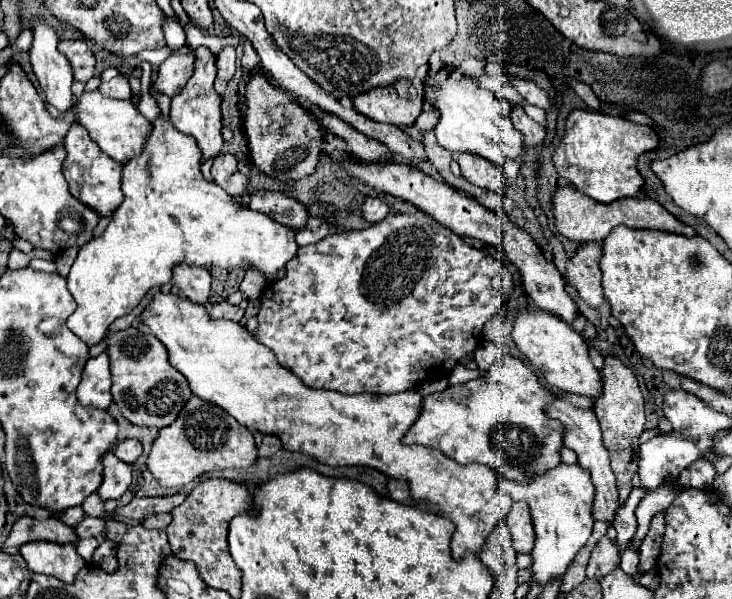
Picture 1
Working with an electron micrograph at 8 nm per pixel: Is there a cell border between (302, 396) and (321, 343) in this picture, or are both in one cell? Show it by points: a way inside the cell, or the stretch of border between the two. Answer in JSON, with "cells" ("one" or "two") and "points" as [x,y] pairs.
{"cells":"two","points":[[263,345],[271,349],[278,363],[284,369],[299,377],[304,385],[312,389],[339,391],[345,394],[361,394]]}

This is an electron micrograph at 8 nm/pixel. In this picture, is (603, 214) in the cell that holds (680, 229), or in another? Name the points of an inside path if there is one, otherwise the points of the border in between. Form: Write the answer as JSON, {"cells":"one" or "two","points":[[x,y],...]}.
{"cells":"one","points":[[643,213],[615,207]]}

